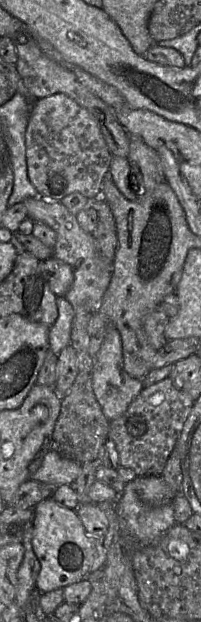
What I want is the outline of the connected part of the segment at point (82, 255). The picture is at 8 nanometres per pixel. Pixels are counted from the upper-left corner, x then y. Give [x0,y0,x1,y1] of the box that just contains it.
[24,196,113,313]

